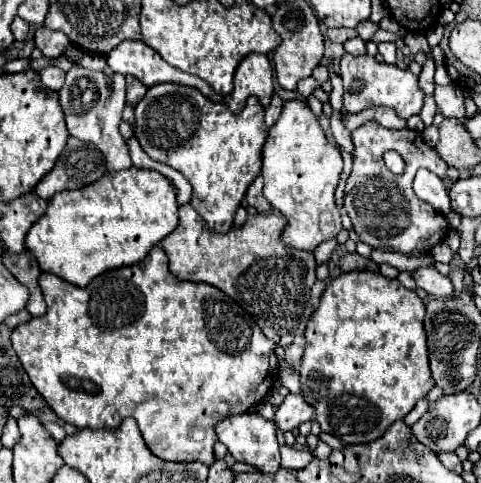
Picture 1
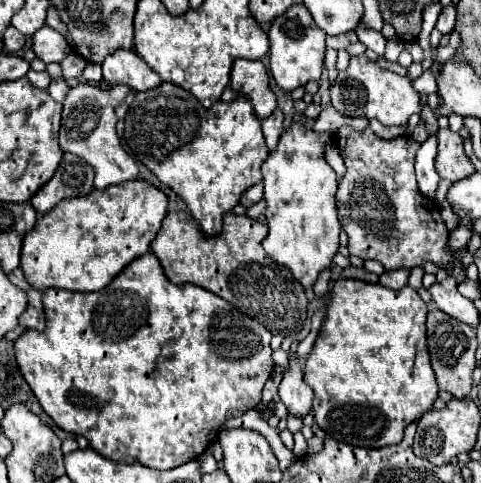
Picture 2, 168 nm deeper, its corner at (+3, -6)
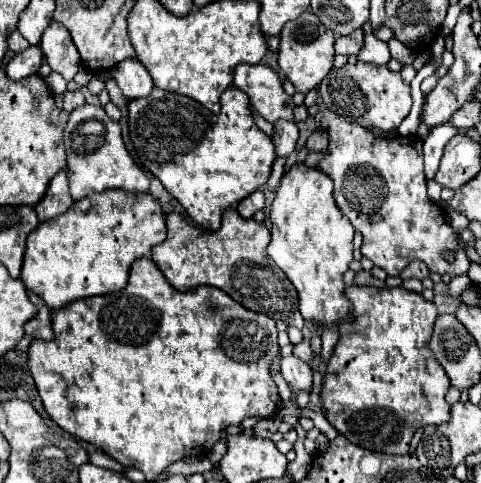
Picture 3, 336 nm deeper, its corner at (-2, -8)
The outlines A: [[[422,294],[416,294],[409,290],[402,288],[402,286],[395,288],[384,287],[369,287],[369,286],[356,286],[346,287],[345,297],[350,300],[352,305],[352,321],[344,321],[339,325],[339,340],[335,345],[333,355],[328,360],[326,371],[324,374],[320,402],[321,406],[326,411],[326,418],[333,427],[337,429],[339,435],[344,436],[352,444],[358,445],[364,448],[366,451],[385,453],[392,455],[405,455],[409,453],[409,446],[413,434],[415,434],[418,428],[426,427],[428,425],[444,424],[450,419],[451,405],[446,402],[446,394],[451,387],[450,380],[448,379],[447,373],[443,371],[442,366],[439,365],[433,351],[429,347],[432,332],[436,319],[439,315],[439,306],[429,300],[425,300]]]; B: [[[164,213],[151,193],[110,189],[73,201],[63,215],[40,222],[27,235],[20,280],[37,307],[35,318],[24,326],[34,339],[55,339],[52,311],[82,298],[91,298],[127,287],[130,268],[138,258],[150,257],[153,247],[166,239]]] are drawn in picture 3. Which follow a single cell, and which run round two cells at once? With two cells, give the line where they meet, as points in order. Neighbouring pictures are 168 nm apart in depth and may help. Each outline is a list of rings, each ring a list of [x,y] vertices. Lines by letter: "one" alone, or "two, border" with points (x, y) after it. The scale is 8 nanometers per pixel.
A: one
B: two, border (28, 291), (36, 293), (51, 311)

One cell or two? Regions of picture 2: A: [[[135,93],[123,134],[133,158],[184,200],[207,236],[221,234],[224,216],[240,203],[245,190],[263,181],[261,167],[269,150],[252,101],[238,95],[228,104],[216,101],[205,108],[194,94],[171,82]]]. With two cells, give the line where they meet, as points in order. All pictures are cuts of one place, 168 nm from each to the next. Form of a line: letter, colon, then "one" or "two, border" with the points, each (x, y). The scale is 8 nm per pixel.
A: one

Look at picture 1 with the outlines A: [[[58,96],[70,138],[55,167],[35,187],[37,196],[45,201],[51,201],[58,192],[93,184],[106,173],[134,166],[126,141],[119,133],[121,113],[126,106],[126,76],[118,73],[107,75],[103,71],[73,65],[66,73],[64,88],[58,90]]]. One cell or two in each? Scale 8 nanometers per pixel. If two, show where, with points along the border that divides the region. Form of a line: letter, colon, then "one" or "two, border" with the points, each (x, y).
A: two, border (70, 136), (72, 135), (91, 143), (104, 157), (107, 172)

